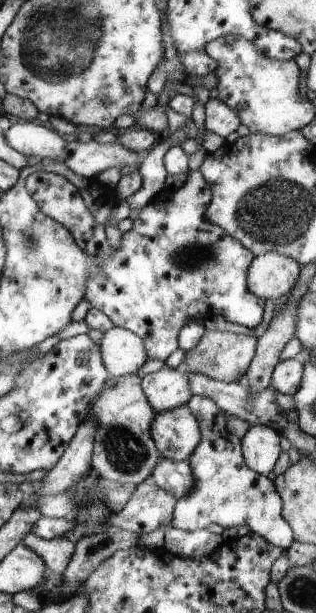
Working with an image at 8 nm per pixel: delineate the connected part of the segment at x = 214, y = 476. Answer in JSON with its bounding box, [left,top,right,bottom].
[172,394,294,550]

